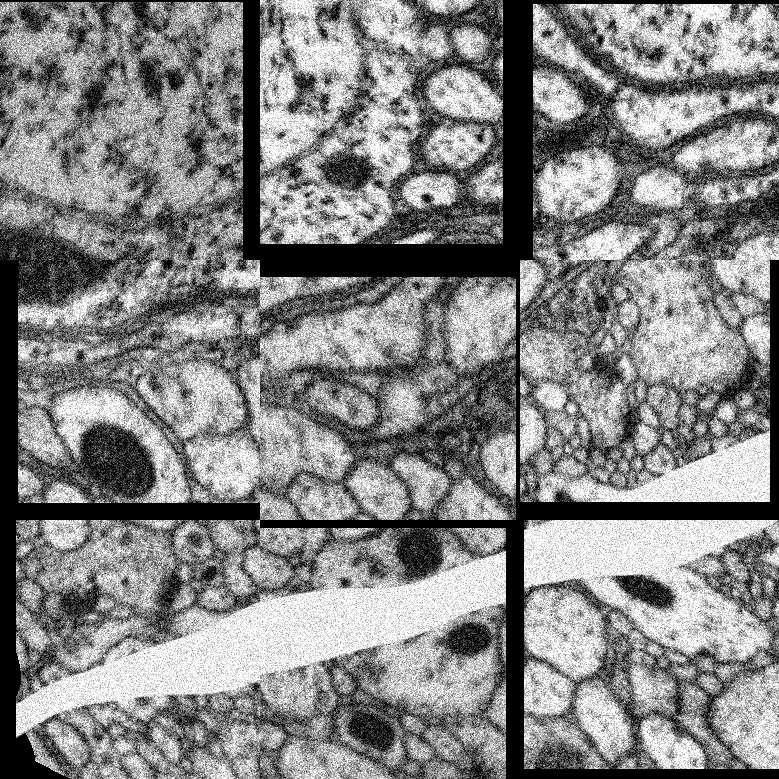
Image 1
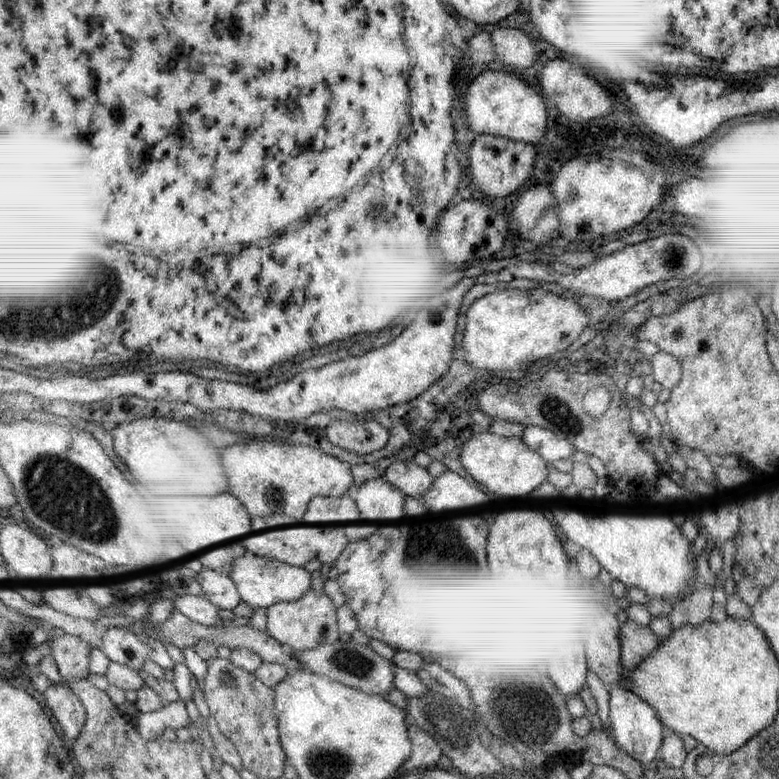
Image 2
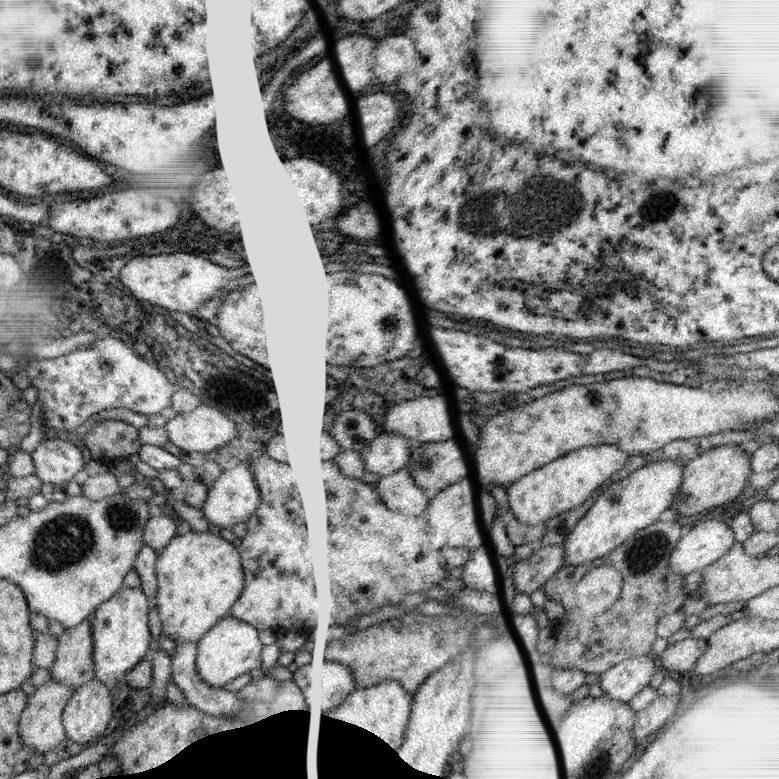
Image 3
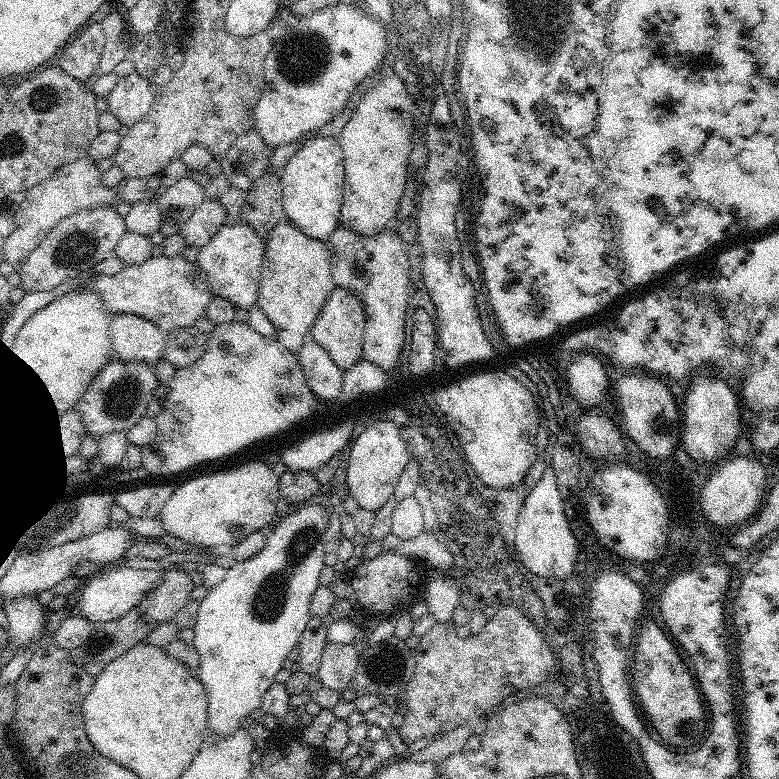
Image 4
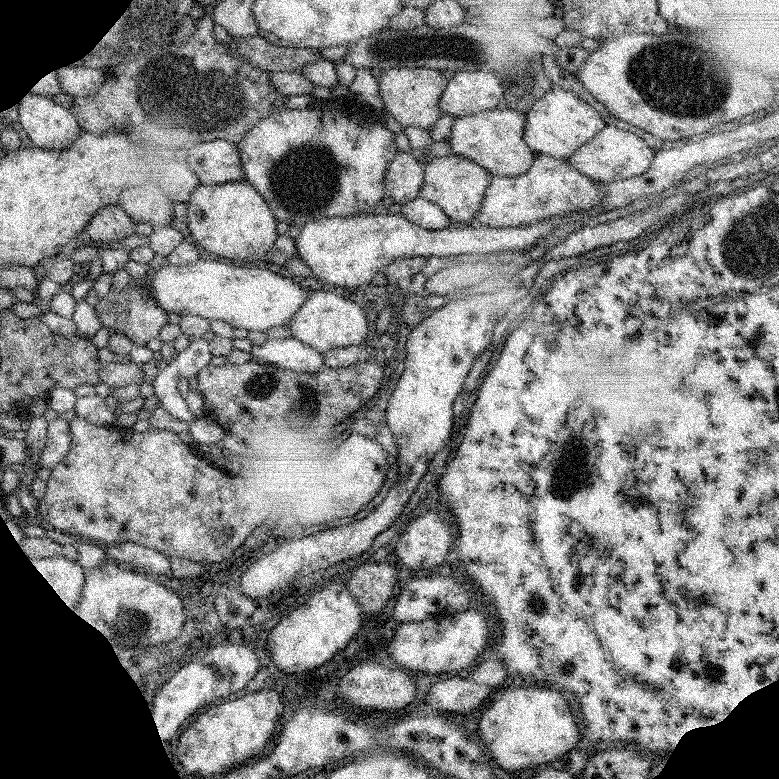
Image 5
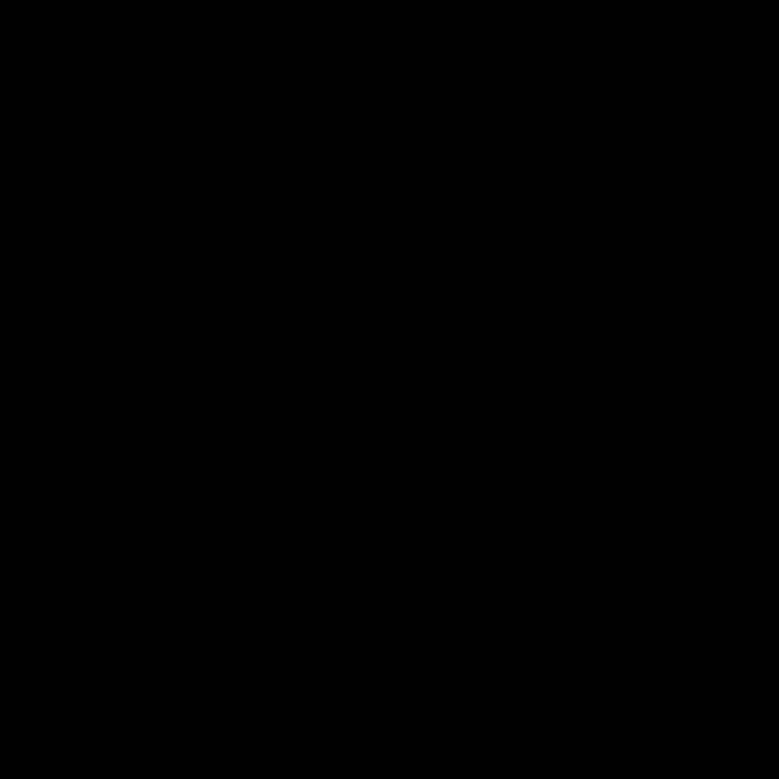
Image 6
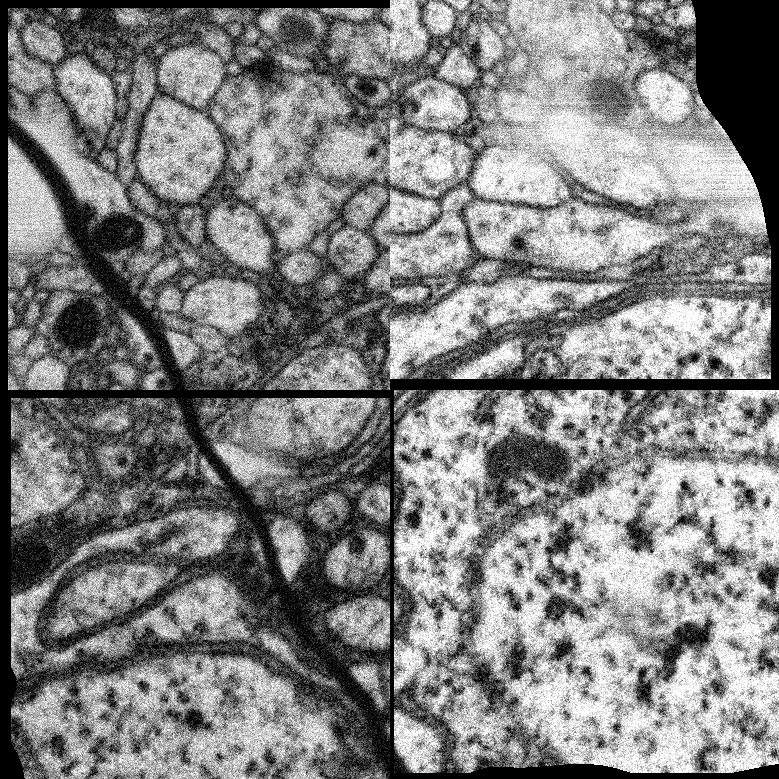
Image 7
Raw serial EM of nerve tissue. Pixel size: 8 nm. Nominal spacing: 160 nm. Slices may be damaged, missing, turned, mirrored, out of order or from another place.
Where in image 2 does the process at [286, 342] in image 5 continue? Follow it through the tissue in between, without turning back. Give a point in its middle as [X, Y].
[552, 448]

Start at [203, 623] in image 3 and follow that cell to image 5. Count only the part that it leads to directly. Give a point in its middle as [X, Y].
[233, 221]

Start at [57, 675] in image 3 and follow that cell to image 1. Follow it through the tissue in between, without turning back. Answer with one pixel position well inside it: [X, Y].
[654, 690]

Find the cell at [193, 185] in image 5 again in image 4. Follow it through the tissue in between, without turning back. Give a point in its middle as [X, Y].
[33, 571]

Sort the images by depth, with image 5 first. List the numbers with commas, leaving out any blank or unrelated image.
5, 2, 1, 4, 7, 3

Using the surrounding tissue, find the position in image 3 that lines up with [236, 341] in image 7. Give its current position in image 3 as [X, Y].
[215, 388]

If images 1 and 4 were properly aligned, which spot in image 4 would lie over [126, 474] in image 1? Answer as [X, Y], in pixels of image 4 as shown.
[295, 59]

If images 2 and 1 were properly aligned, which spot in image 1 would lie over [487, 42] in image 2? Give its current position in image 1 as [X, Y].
[464, 36]

